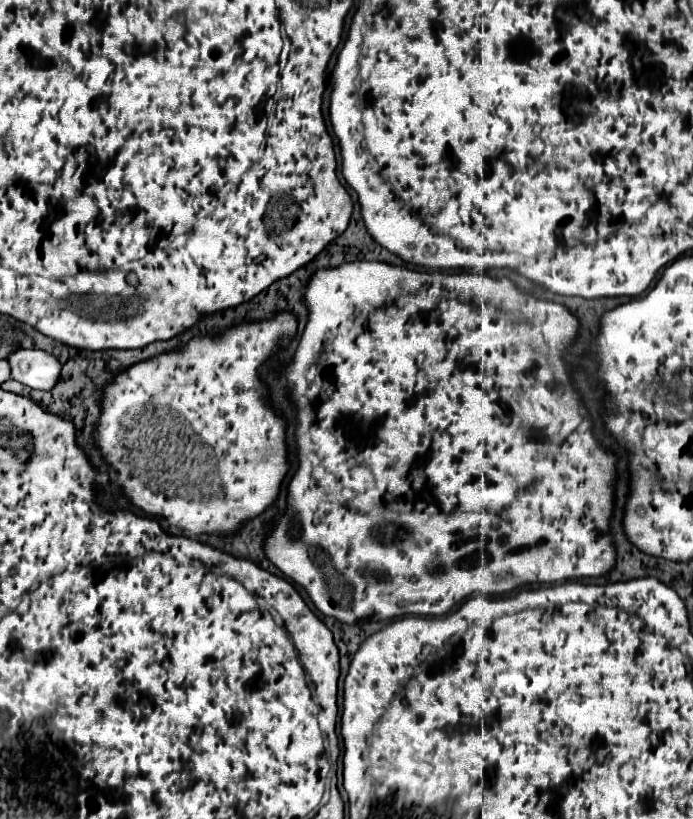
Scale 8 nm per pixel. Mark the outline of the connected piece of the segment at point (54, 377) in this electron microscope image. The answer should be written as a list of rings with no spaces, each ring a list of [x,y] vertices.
[[[18,349],[14,353],[10,353],[6,357],[6,361],[10,363],[10,377],[30,389],[52,389],[54,381],[58,381],[58,359],[52,357],[46,351],[38,351],[38,349]]]

